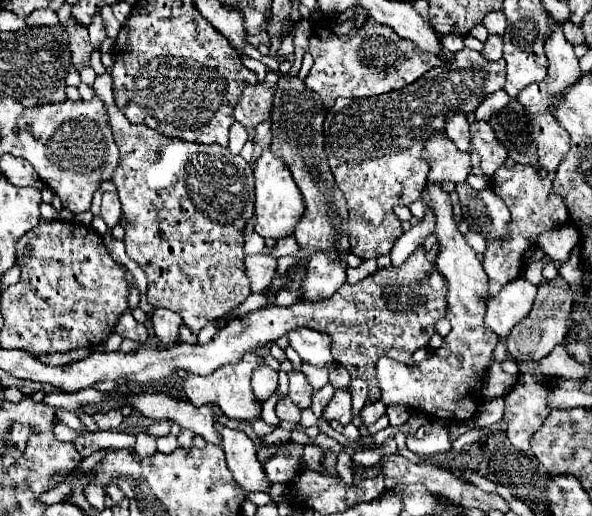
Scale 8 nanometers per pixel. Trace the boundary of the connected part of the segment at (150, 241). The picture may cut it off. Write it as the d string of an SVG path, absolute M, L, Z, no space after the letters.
M99 74L93 84L103 98L113 126L113 136L121 152L113 182L119 192L125 214L125 248L127 256L135 260L149 280L147 300L155 308L169 308L183 316L183 324L193 332L201 332L207 322L239 308L251 294L249 276L243 262L243 228L255 214L255 186L253 168L241 156L233 156L229 148L217 144L195 144L187 140L167 138L147 126L133 126L113 106L113 78Z

